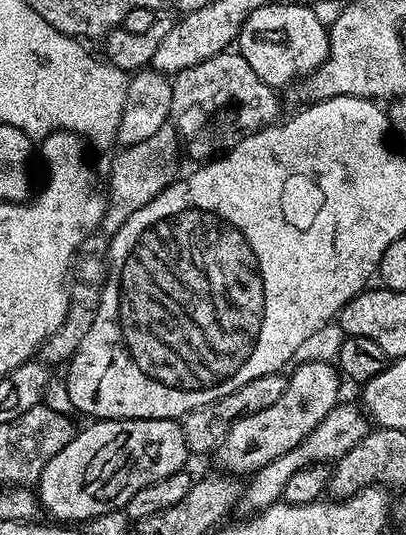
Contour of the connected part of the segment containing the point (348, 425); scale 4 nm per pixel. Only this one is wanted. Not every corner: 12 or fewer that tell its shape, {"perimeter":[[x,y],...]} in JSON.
{"perimeter":[[346,401],[296,449],[249,476],[241,506],[281,500],[284,481],[312,463],[344,457],[371,427]]}

